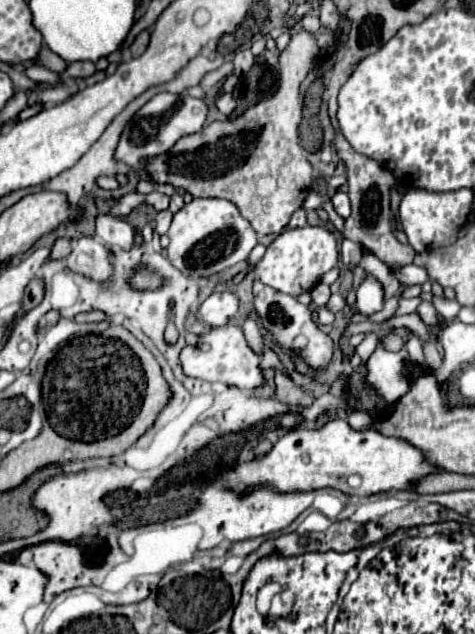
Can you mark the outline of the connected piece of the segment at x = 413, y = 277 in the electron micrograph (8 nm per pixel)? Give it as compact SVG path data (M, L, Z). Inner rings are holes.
M415 264L393 269L393 272L402 285L423 285L429 280L427 271Z

